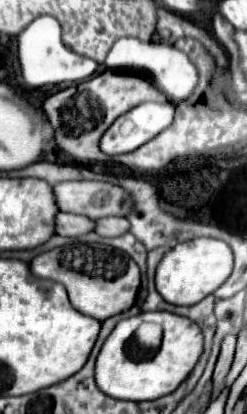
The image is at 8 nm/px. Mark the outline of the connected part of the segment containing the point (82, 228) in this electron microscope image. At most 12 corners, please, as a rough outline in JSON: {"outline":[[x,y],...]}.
{"outline":[[58,212],[56,234],[80,236],[94,230],[86,216]]}

